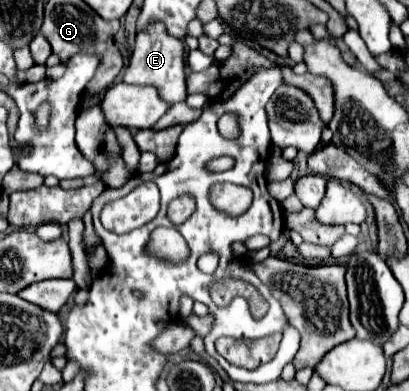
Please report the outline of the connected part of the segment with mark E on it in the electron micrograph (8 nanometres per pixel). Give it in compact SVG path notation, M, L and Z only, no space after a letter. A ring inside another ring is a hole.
M152 21L148 23L134 41L134 51L130 57L130 63L122 75L122 81L128 85L152 85L158 89L160 97L168 101L170 105L180 103L188 97L186 91L186 63L184 63L184 41L168 35L164 23Z

